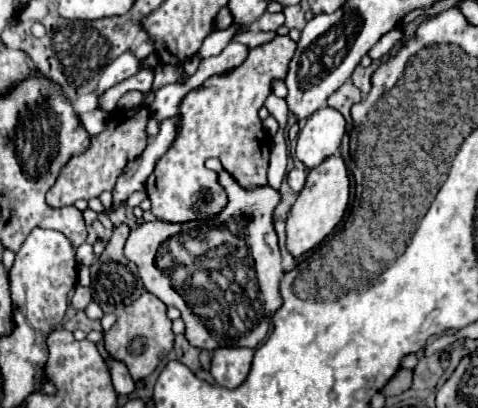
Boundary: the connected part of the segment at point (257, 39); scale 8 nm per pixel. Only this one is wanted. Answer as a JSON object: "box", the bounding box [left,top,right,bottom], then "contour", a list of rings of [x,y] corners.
{"box":[233,21,275,48],"contour":[[[257,21],[253,24],[253,27],[246,32],[235,34],[233,41],[241,42],[247,45],[249,48],[256,47],[271,41],[275,35],[274,31],[263,32],[257,28]]]}

